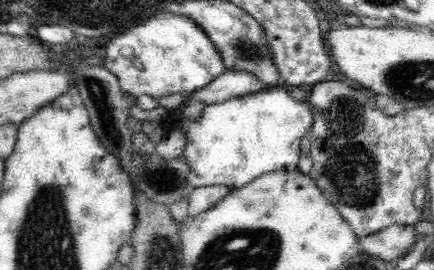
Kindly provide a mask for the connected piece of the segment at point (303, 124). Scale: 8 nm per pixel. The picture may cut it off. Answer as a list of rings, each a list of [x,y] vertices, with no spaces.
[[[281,85],[274,88],[264,88],[245,97],[231,97],[230,100],[218,104],[206,105],[202,118],[192,122],[184,120],[182,114],[174,114],[174,120],[180,124],[164,124],[166,128],[182,131],[186,136],[186,148],[183,158],[191,169],[187,180],[194,188],[222,185],[229,189],[239,189],[250,181],[266,173],[292,173],[298,168],[300,160],[300,142],[313,126],[313,109],[304,101],[296,101],[289,93],[289,87]]]

